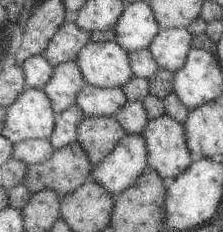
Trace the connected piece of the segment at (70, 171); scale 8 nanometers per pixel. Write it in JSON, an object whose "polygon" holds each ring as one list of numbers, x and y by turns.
{"polygon":[[75,141,53,151,49,159,29,164,22,183,31,193,51,190,60,198,89,179,91,170,87,155]]}

